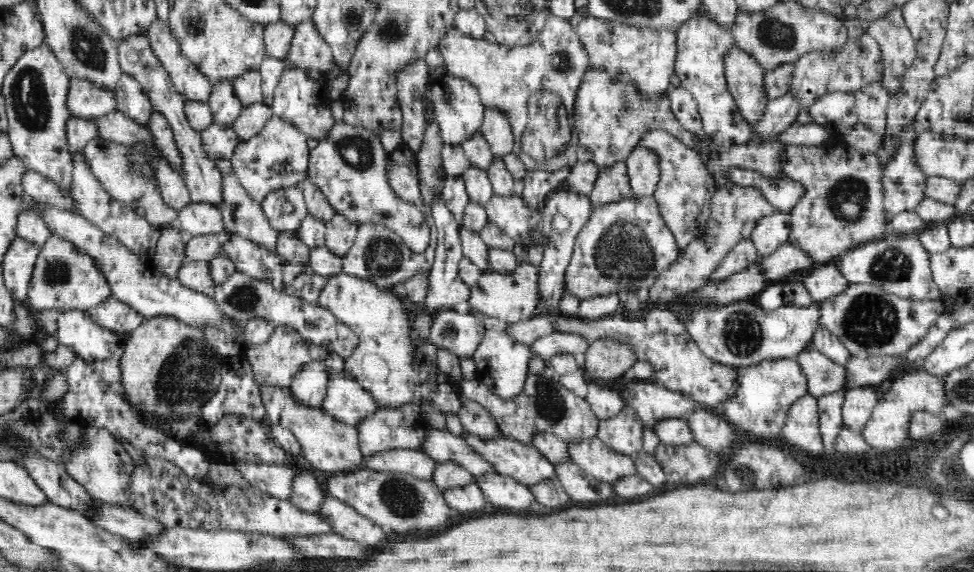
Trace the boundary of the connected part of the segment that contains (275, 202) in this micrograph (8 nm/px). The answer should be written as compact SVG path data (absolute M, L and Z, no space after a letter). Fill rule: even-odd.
M278 188L261 200L261 209L270 226L276 232L292 232L296 236L298 228L308 215L307 204L301 188Z

